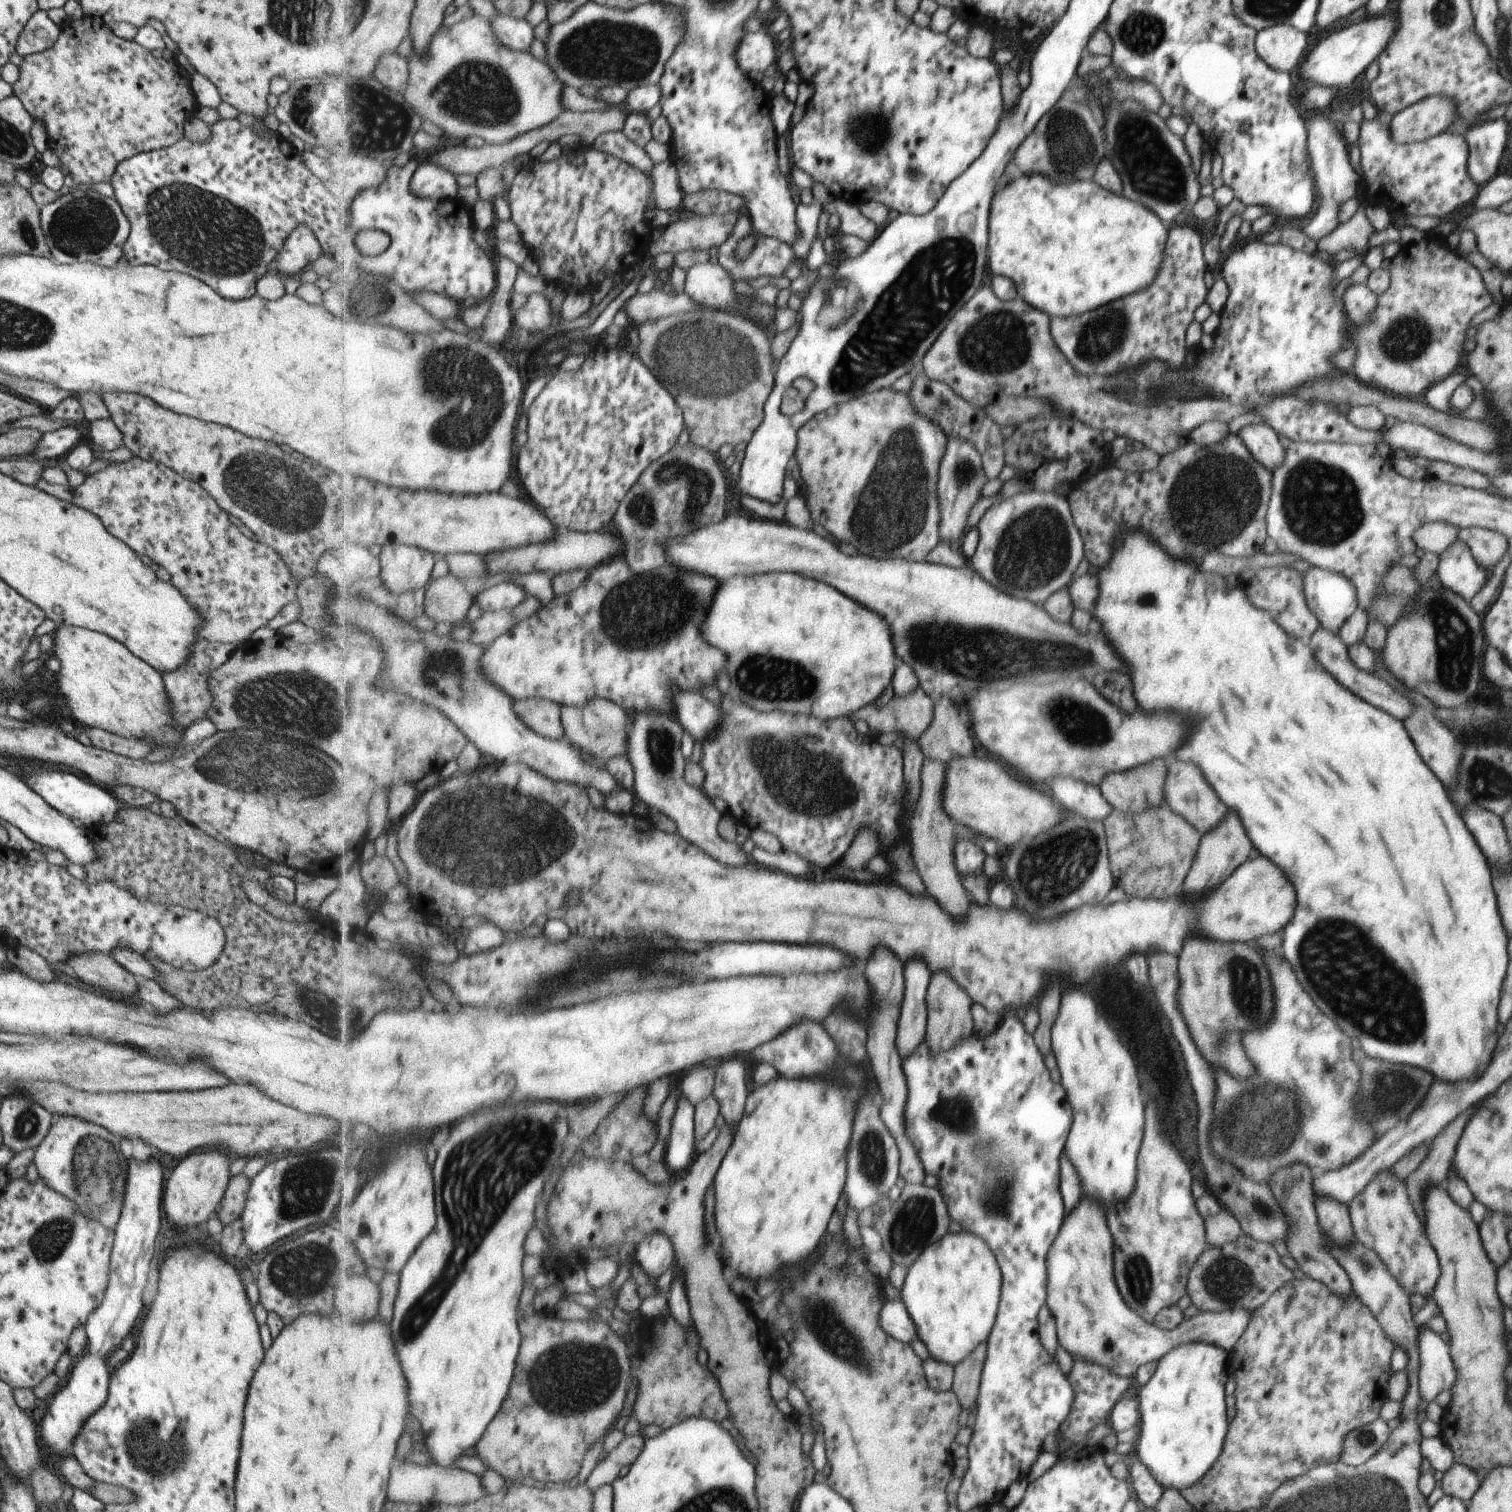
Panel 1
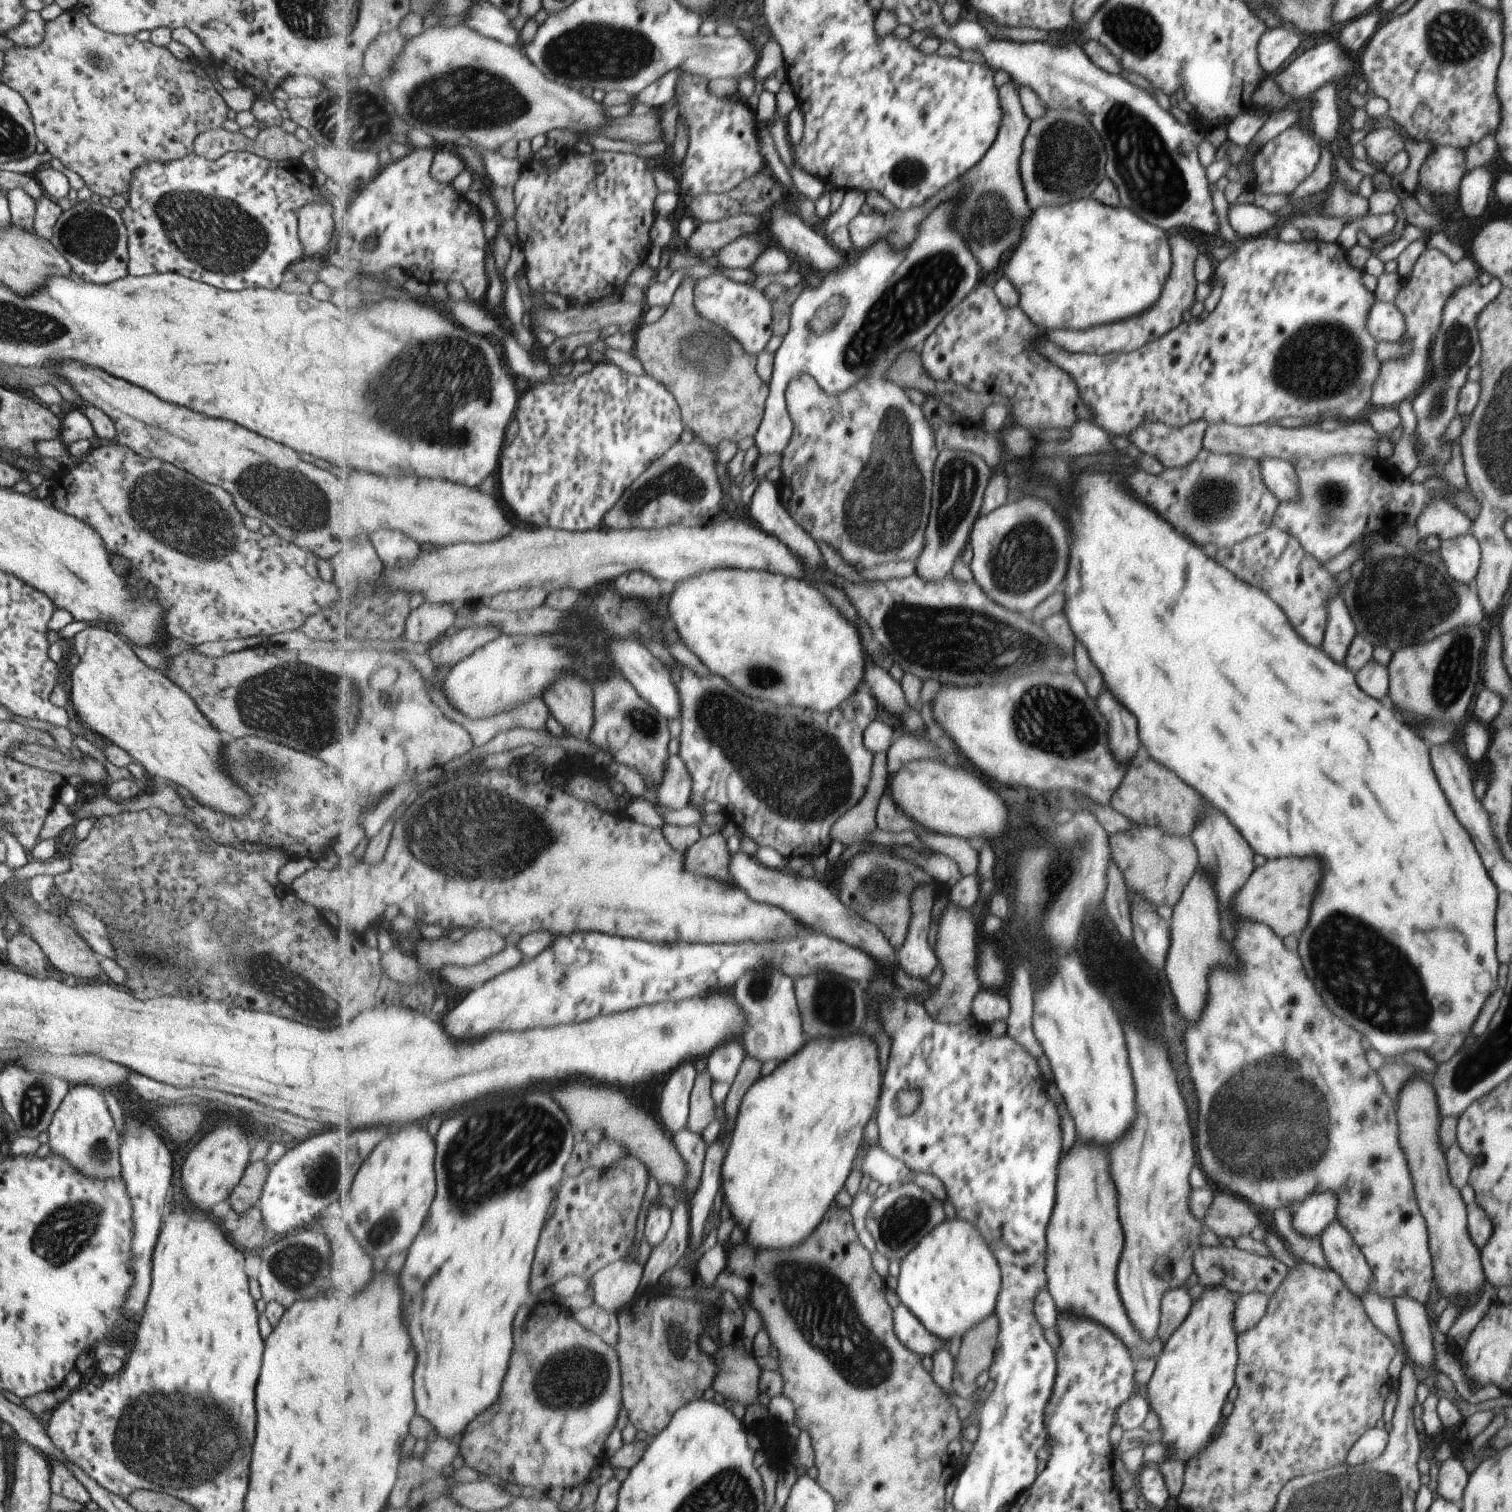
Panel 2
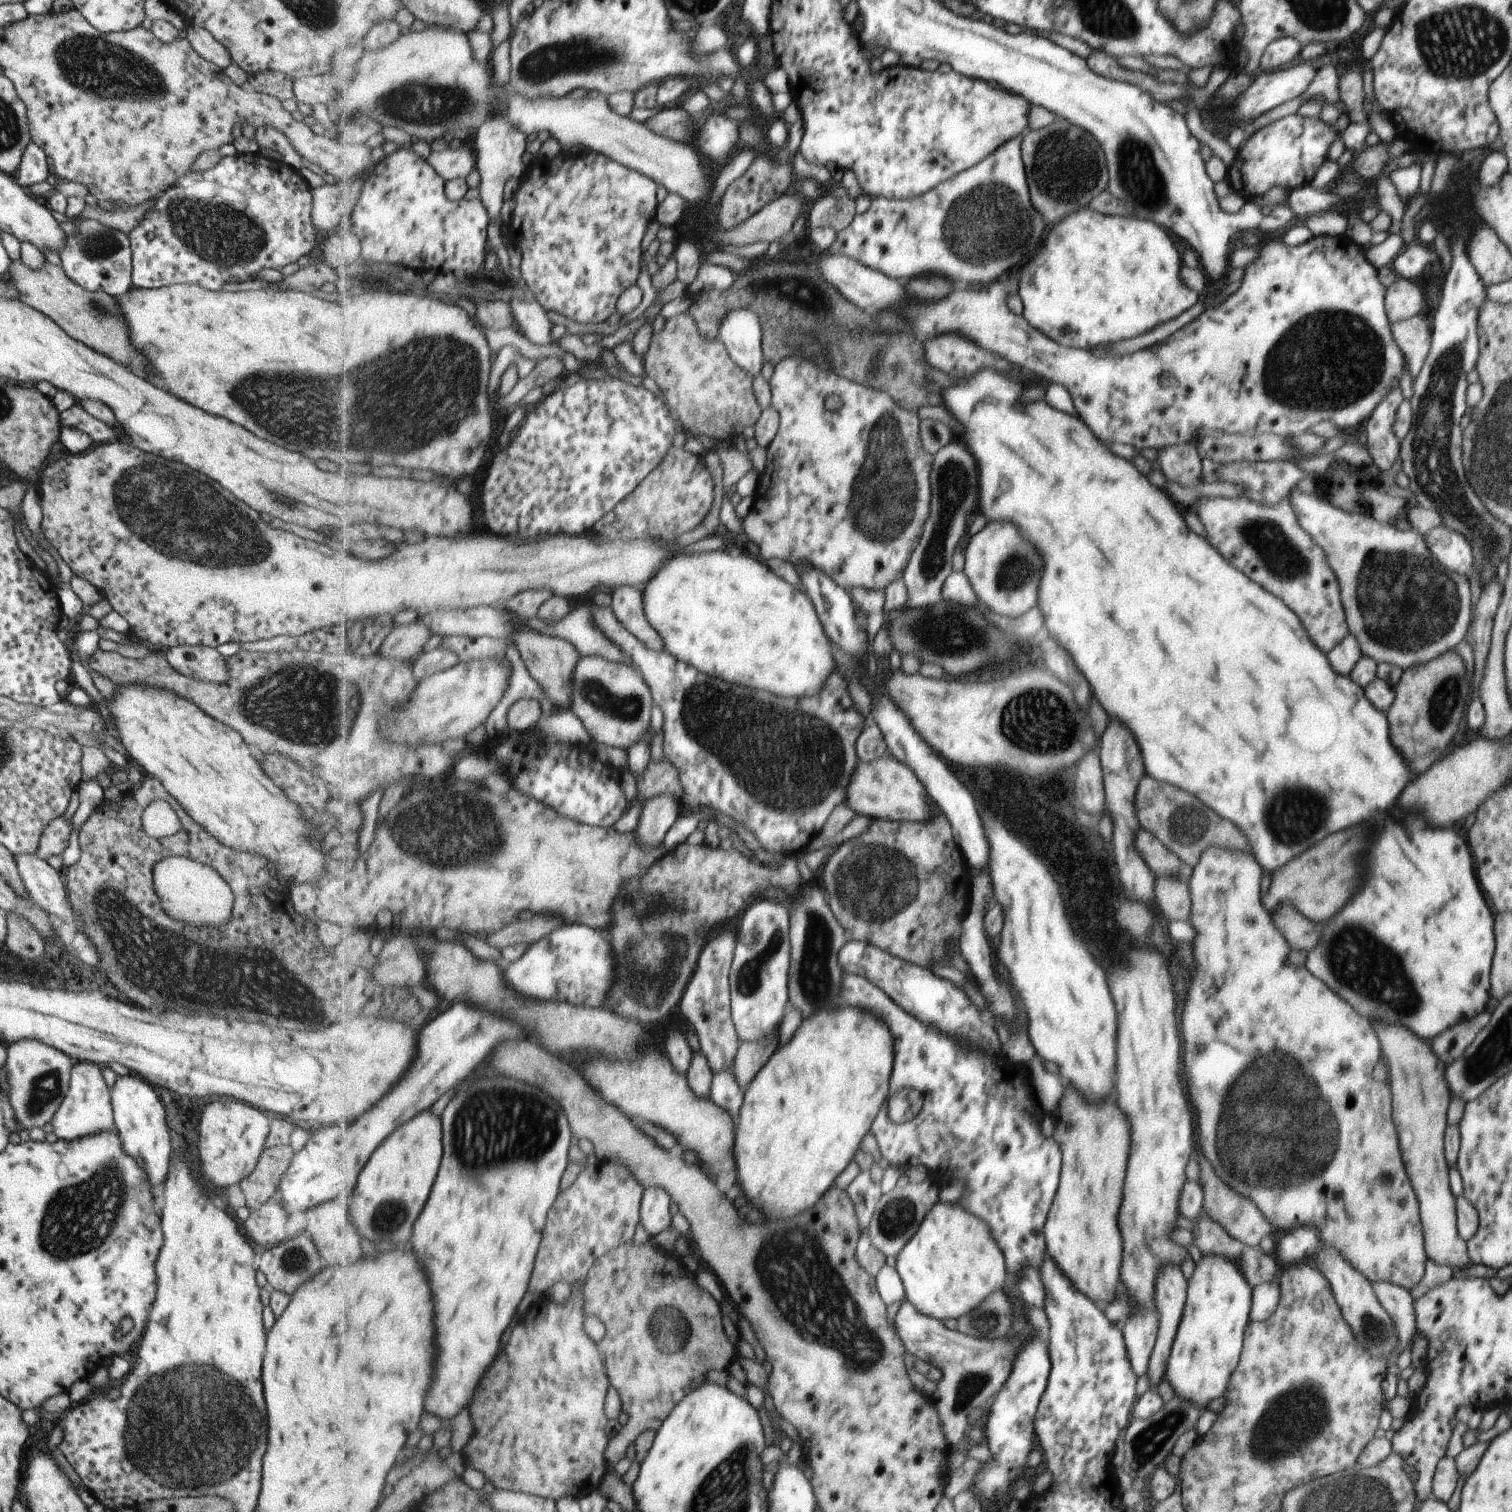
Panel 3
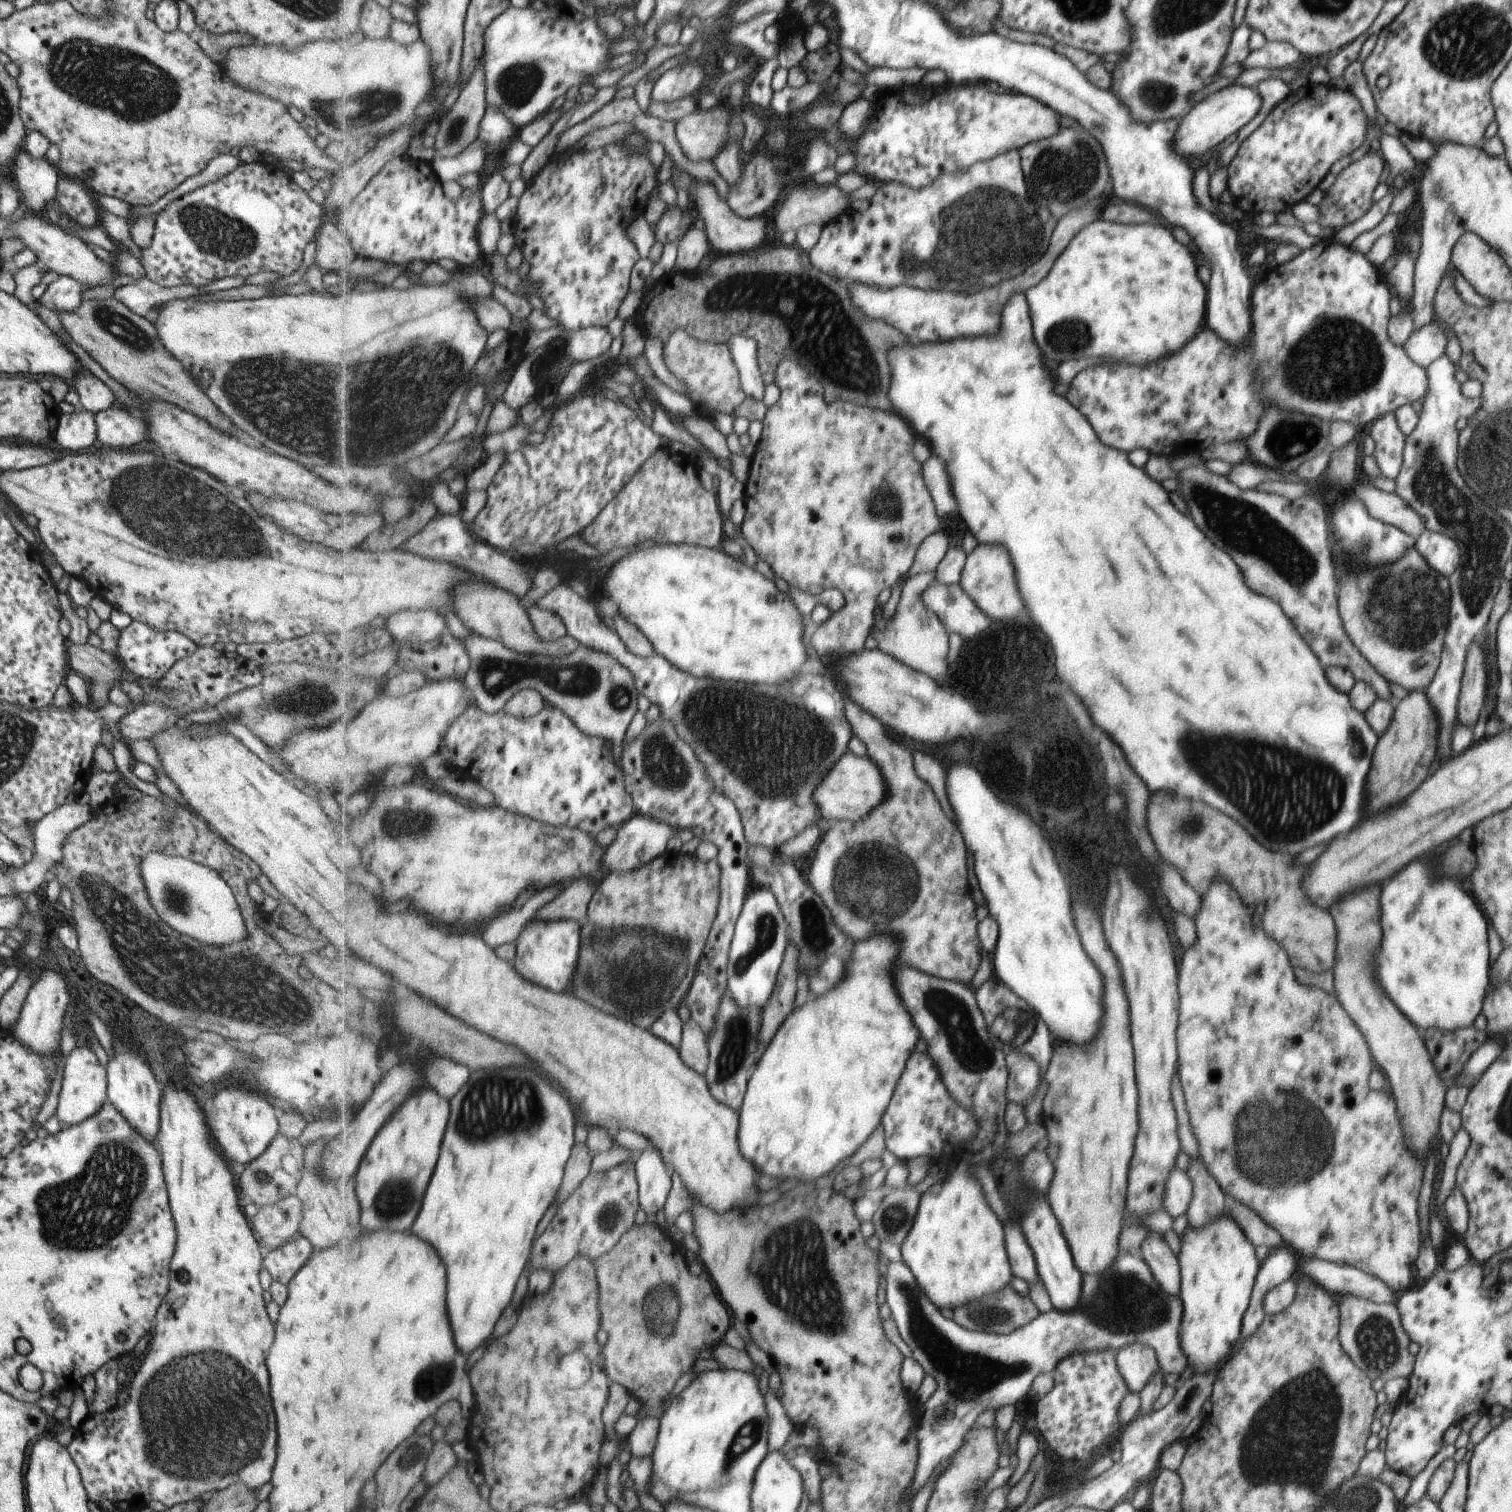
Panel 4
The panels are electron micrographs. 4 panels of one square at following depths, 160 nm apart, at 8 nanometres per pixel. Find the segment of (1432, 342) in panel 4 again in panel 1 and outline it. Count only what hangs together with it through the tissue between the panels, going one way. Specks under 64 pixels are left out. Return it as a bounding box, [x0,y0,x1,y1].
[1342,285,1377,325]

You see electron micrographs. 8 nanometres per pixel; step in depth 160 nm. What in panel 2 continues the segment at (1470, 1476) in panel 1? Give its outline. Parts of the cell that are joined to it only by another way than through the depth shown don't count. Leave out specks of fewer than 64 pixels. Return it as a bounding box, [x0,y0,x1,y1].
[1436,1455,1469,1505]

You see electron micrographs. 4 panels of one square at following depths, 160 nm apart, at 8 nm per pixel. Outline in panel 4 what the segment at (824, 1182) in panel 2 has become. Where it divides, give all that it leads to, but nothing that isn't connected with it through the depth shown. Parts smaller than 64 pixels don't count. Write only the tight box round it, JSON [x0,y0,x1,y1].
[739,936,924,1181]

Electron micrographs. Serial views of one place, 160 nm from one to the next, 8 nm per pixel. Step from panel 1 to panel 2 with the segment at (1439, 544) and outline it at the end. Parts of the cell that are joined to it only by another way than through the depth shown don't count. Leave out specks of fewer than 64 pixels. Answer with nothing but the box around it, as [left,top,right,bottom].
[1415,498,1473,544]

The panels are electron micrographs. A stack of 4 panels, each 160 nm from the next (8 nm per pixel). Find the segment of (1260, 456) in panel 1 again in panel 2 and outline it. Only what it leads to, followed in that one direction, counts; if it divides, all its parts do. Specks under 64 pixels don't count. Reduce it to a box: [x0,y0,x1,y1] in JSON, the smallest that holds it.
[1260,456,1300,502]

